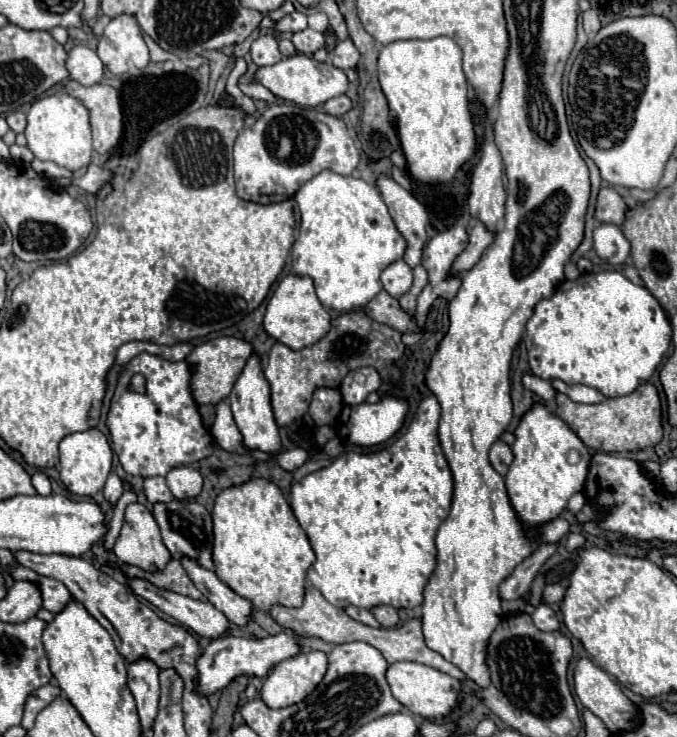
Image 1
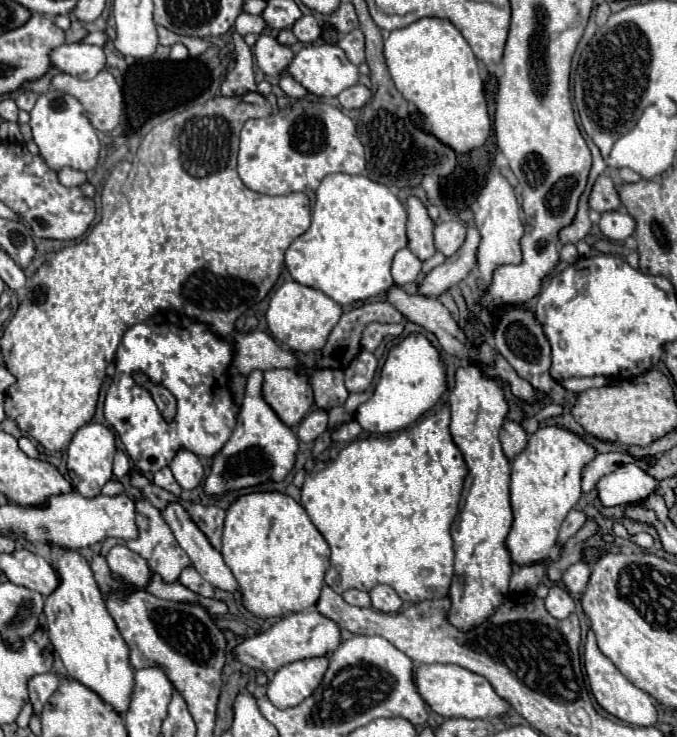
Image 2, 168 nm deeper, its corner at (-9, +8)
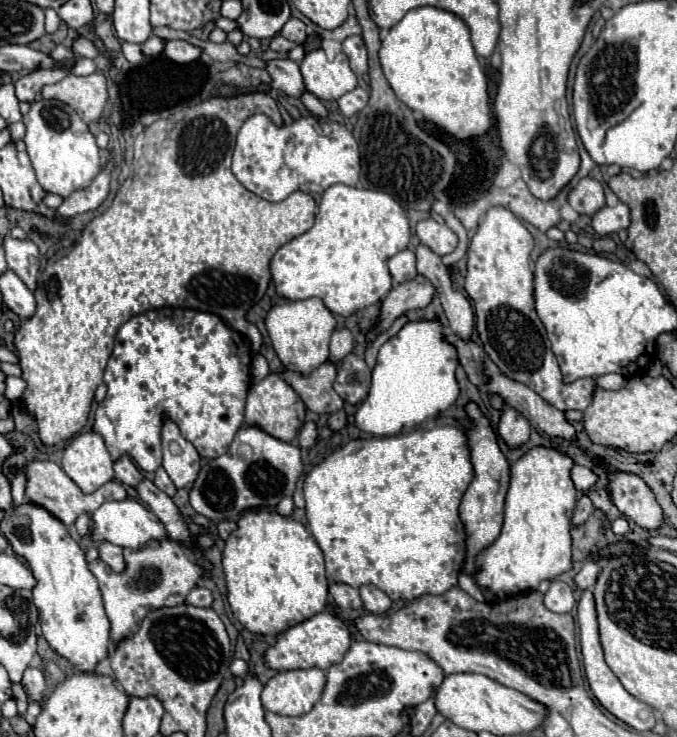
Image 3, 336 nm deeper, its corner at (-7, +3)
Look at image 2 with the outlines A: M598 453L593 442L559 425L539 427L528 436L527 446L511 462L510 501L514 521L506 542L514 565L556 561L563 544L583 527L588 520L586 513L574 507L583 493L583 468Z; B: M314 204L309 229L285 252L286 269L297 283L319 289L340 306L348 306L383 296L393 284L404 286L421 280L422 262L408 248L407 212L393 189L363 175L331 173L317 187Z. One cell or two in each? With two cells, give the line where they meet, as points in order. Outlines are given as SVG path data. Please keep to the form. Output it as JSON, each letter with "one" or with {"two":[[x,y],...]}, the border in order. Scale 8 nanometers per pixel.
{"A":{"two":[[573,509],[564,517],[558,528],[556,543],[560,547]]},"B":{"two":[[407,248],[401,248],[392,258],[389,270],[394,283]]}}

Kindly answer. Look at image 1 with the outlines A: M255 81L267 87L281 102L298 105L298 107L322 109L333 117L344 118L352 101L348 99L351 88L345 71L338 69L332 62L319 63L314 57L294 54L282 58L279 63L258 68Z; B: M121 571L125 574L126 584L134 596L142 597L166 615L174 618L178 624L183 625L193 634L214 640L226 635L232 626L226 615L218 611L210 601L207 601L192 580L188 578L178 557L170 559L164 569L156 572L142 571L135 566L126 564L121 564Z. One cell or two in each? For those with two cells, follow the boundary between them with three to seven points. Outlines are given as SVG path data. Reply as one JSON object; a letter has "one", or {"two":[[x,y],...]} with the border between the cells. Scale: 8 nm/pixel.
{"A":{"two":[[347,94],[342,93],[333,96],[321,108]]},"B":{"two":[[126,576],[144,577],[162,588],[205,600]]}}

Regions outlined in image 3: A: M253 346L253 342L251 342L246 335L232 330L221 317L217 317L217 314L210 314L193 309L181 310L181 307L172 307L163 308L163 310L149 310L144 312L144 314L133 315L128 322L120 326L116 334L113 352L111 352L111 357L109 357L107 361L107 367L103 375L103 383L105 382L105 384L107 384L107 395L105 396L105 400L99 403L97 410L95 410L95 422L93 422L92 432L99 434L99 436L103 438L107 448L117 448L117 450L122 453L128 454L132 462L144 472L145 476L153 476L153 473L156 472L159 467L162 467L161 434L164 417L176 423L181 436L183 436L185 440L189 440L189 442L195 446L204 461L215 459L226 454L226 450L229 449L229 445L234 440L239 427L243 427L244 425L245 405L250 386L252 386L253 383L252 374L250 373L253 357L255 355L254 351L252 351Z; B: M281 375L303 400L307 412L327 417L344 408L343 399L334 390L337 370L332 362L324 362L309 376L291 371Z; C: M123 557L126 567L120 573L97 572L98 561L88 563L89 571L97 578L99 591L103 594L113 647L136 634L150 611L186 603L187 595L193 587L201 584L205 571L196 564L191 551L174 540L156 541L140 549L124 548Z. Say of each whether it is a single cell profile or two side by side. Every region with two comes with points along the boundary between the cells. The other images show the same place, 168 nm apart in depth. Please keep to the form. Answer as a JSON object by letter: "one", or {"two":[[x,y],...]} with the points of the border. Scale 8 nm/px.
{"A":"one","B":"one","C":"one"}

